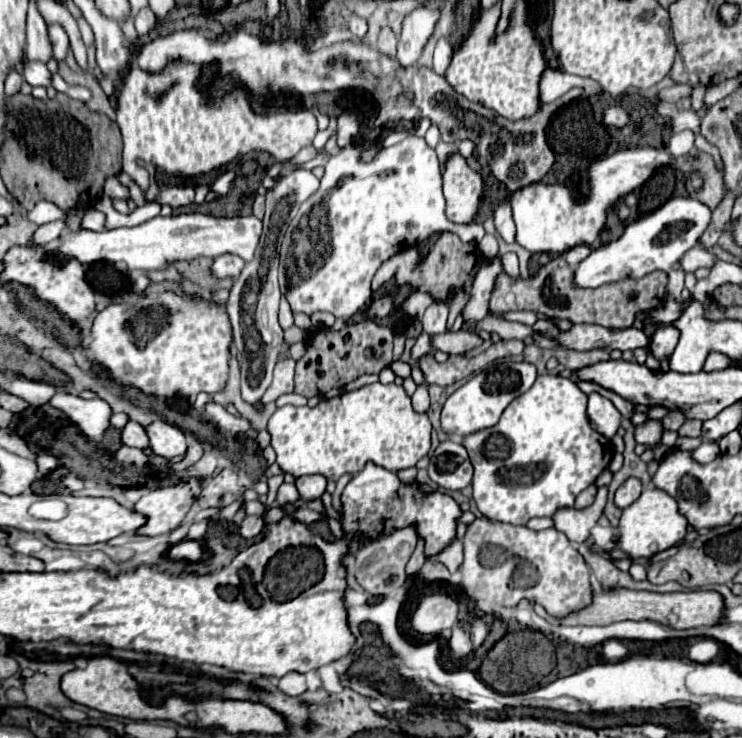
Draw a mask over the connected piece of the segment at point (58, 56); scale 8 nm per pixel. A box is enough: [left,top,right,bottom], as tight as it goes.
[49,26,69,60]

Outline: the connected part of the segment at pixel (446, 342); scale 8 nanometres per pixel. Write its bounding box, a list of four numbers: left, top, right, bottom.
[431,330,483,354]

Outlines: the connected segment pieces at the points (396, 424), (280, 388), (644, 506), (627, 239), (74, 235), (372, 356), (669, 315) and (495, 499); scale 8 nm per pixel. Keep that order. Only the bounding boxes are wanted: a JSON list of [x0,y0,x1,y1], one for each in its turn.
[[267,384,431,482],[263,358,295,404],[617,488,687,558],[573,198,711,288],[57,214,263,270],[295,320,394,398],[649,300,689,324],[461,374,613,526]]

